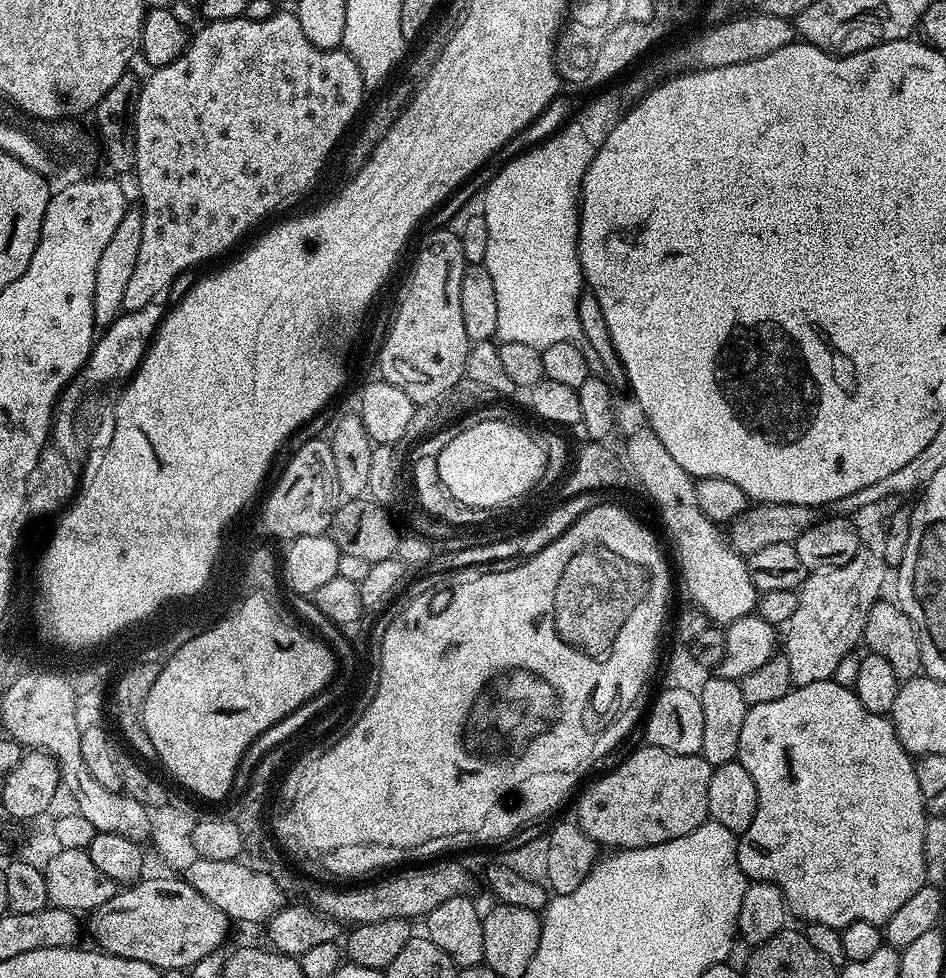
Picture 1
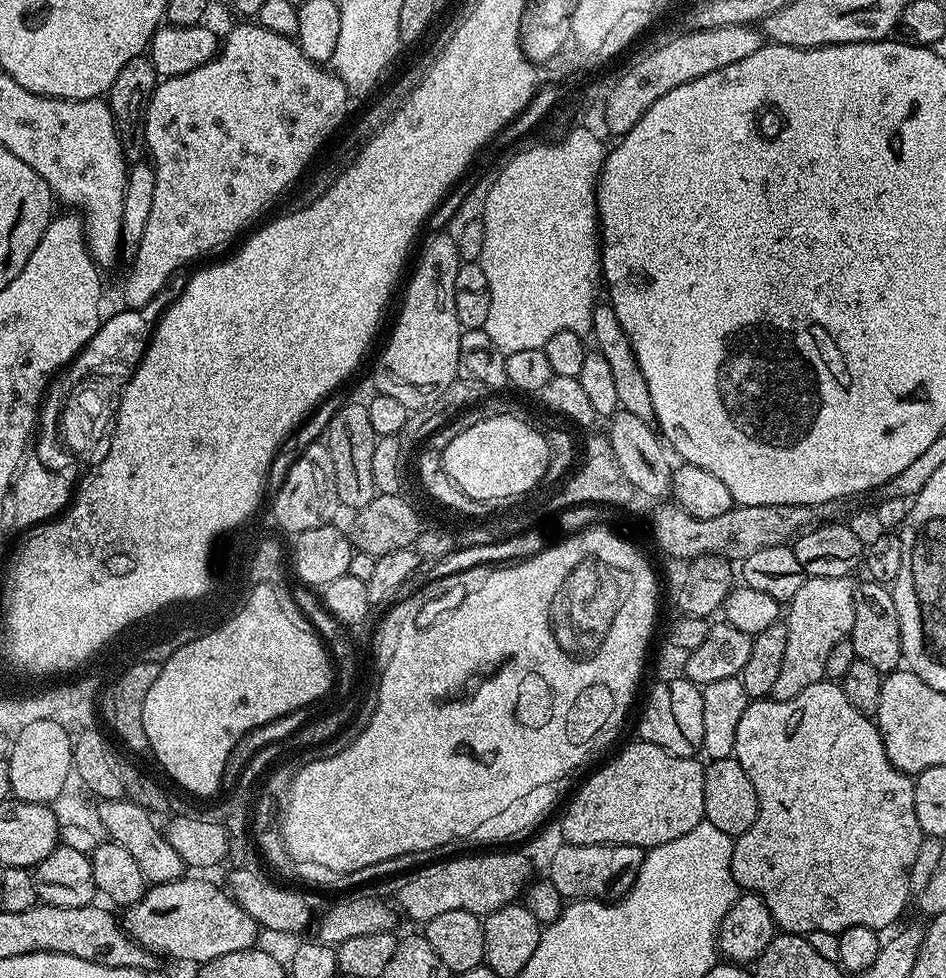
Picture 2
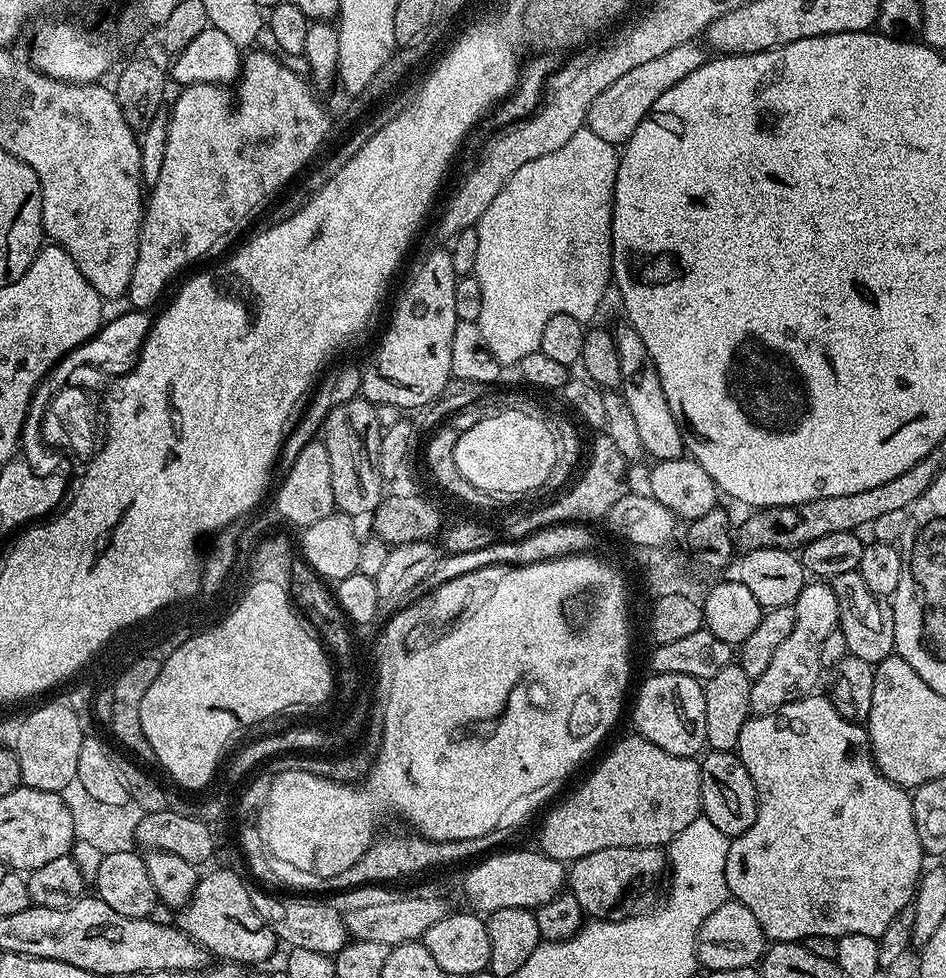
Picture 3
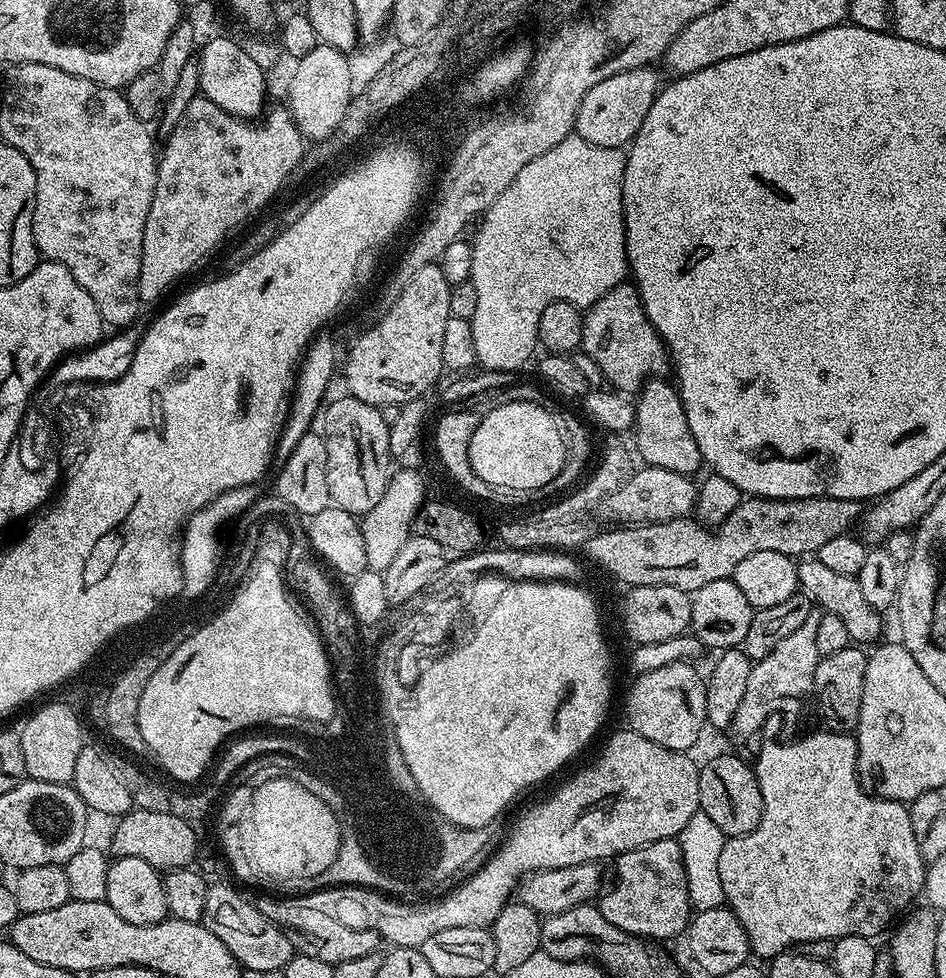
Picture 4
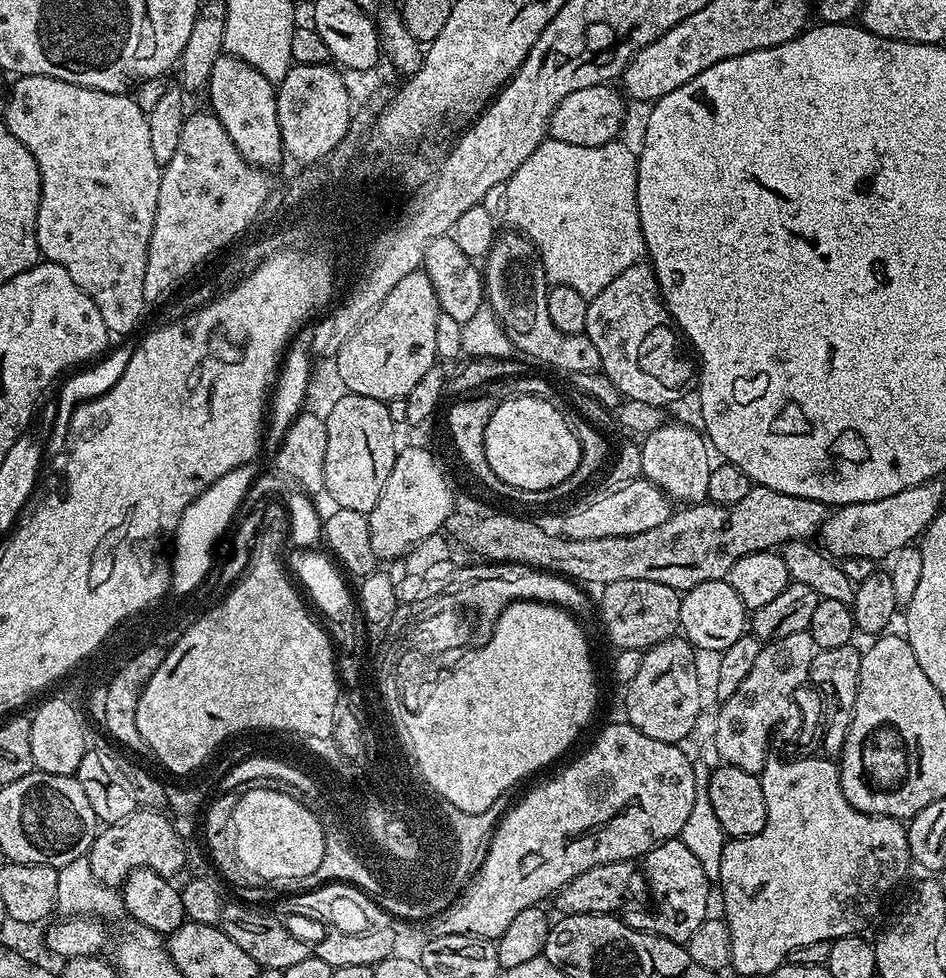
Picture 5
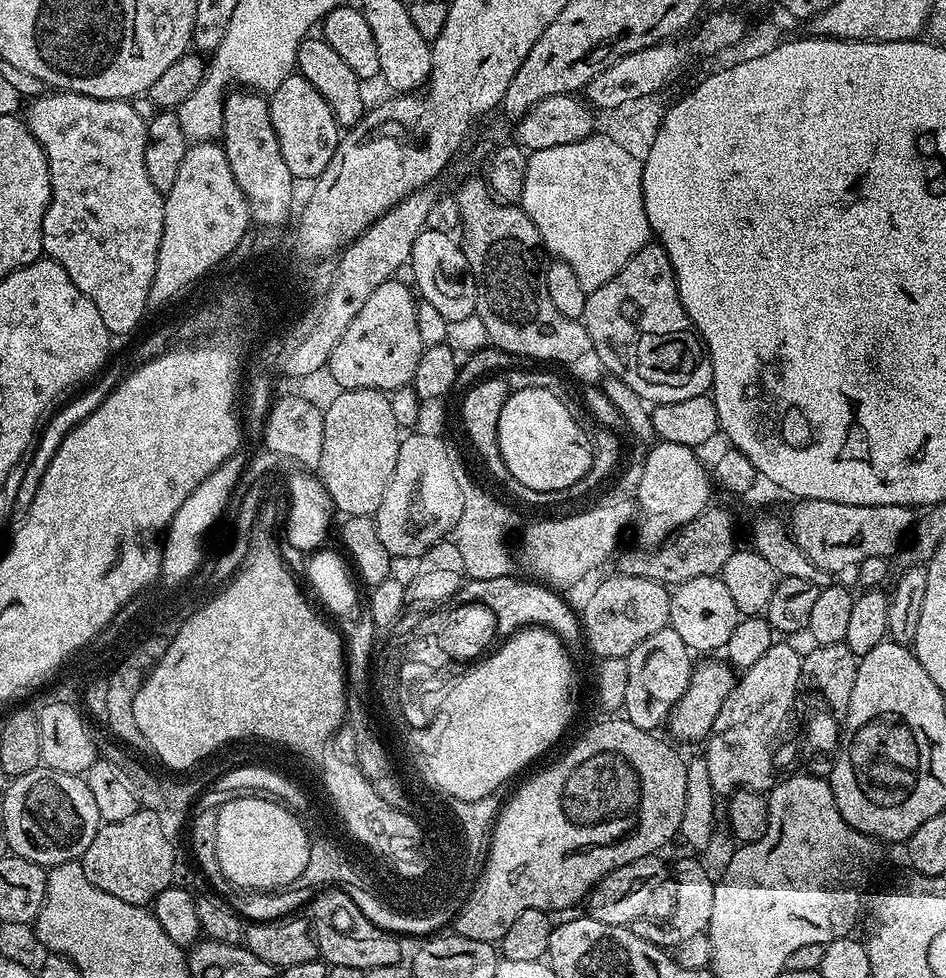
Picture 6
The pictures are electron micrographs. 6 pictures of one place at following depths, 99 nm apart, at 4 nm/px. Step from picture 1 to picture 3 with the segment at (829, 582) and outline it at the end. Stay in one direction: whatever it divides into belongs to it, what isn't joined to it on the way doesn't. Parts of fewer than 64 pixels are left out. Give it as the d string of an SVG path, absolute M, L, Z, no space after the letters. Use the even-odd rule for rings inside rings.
M808 582L798 594L794 607L796 610L794 630L790 630L790 635L783 640L782 646L778 646L770 666L766 666L765 672L752 681L750 706L753 713L777 712L783 704L801 700L815 689L812 687L819 682L822 675L820 667L822 642L826 634L837 631L840 622L838 598L827 583Z

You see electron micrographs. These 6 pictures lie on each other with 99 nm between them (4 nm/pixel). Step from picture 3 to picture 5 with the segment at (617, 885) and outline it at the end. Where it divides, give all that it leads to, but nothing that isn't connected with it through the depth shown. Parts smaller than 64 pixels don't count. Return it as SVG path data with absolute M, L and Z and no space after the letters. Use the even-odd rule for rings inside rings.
M679 838L663 840L658 846L654 846L642 858L642 871L647 895L652 895L652 912L632 912L626 916L626 923L631 928L640 932L652 932L656 936L670 938L670 942L678 942L687 945L689 938L702 925L704 920L709 919L708 912L708 884L710 877L704 873L704 864L694 858L690 846L683 844Z

